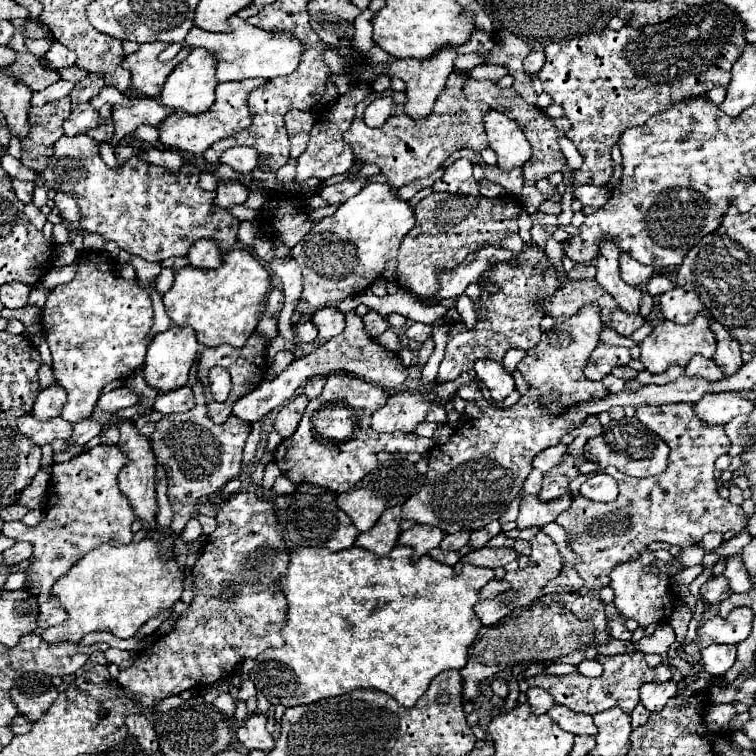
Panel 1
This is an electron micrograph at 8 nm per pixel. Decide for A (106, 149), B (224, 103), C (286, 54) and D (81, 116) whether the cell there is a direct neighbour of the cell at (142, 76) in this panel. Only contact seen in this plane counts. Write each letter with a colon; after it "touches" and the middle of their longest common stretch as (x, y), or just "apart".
A: apart
B: apart
C: touches (174, 56)
D: apart

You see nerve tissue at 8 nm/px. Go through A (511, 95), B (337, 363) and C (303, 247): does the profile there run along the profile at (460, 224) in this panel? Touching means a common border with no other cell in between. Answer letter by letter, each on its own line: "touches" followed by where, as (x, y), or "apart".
A: touches (521, 202)
B: apart
C: touches (407, 233)

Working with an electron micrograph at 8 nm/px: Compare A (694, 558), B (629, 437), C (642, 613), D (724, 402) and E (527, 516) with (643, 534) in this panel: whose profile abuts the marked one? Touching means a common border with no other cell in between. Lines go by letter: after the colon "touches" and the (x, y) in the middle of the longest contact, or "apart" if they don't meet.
A: touches (689, 546)
B: touches (661, 438)
C: touches (623, 563)
D: touches (702, 420)
E: touches (567, 507)

